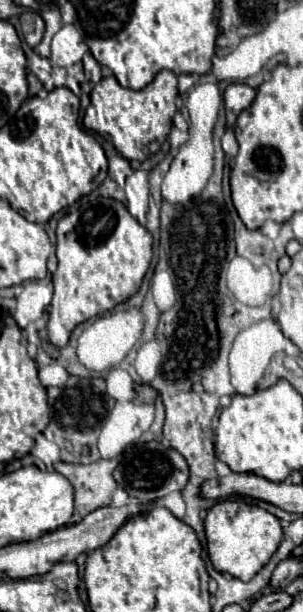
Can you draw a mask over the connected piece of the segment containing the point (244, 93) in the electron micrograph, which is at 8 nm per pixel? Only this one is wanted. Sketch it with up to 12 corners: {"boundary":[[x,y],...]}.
{"boundary":[[242,82],[226,88],[226,124],[252,104],[256,90]]}

